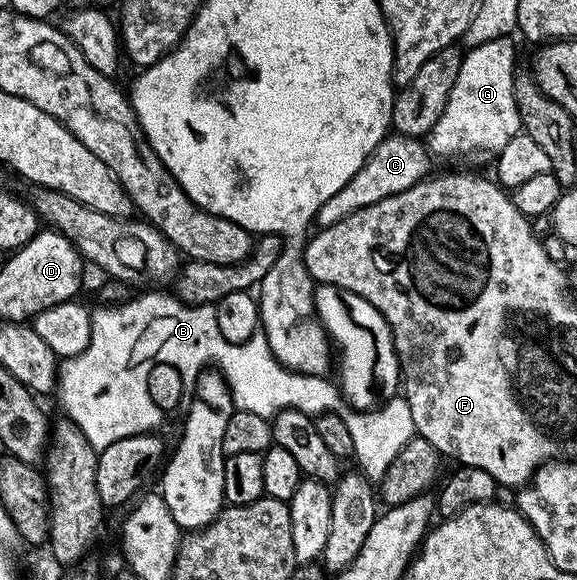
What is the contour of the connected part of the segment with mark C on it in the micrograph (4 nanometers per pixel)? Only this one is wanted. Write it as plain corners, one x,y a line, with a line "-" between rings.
388,135
372,151
372,155
366,157
366,162
324,203
324,207
316,210
316,225
318,229
332,227
340,219
352,215
352,211
360,211
372,203
380,203
380,199
388,199
388,195
396,195
400,191
408,191
418,181
425,181
431,172
430,161
431,154
427,146
417,137
400,137
397,135

